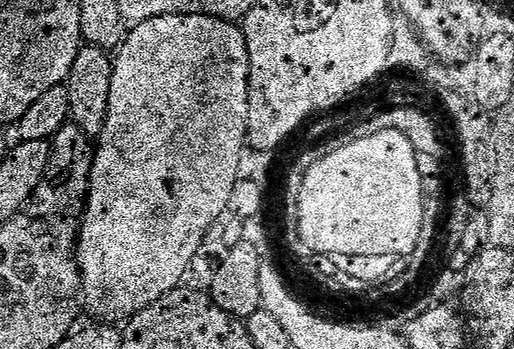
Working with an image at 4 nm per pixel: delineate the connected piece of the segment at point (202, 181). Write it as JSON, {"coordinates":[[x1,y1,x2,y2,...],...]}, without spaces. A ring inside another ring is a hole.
{"coordinates":[[159,16,158,18,150,18,146,22,135,25,129,31,124,45,118,49,114,56,112,65,112,81,110,82,110,106,106,114,106,122,104,128,100,131,98,143,94,148,92,158,92,177,88,183,88,202,84,205,84,219,81,221,81,232,78,237,78,259,80,261,80,283,82,285,82,304,88,312,100,322,127,322,132,317,138,315,142,310,146,310,146,306,150,306,154,302,158,302,158,298,162,298,166,294,170,294,175,288,181,287,185,283,184,275,192,268,192,263,196,260,196,255,200,252,200,247,204,244,204,239,208,236,208,231,215,226,220,220,220,215,228,212,228,203,230,196,234,192,236,181,242,176,240,171,240,163,244,160,244,152,246,153,246,145,248,142,248,119,250,118,250,54,246,38,244,37,243,27,237,26,231,20,219,20,217,16]]}

